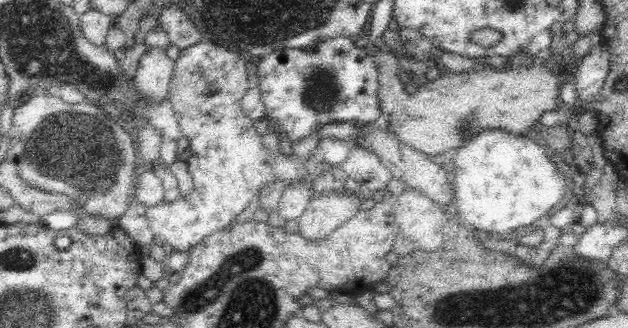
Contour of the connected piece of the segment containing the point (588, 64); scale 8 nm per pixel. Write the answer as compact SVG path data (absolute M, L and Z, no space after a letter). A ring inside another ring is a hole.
M600 44L591 48L587 56L583 56L576 72L575 88L581 102L591 102L603 89L606 77L610 72L610 53Z

